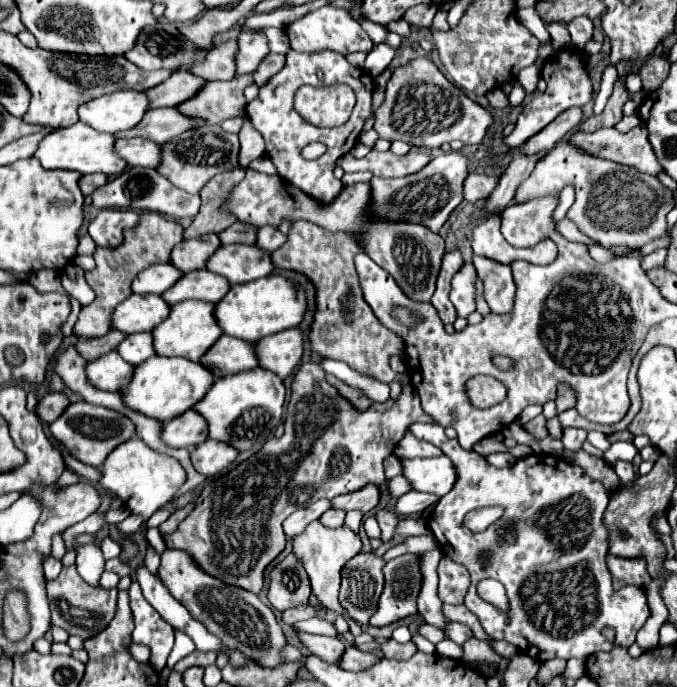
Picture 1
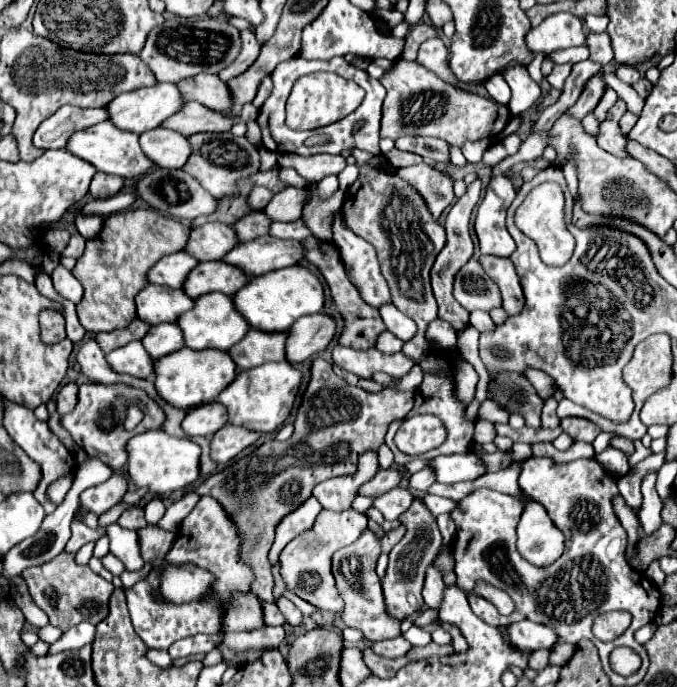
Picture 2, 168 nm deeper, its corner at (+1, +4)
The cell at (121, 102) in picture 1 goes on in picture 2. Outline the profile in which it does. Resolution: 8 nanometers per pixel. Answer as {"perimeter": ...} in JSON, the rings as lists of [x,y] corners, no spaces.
{"perimeter":[[[157,83],[155,87],[141,87],[135,91],[121,93],[105,109],[109,111],[109,121],[115,127],[131,133],[143,133],[147,129],[159,127],[171,113],[177,113],[181,107],[183,107],[183,101],[177,87],[173,83]]]}

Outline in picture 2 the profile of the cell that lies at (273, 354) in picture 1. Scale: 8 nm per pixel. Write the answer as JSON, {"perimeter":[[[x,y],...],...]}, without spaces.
{"perimeter":[[[323,313],[305,315],[297,319],[287,329],[287,339],[285,339],[287,363],[297,365],[309,359],[311,355],[323,351],[335,333],[337,333],[335,323]]]}

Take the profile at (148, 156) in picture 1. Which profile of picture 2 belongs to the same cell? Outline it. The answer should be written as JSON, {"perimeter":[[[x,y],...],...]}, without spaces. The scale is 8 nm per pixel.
{"perimeter":[[[157,127],[157,129],[141,133],[139,143],[143,153],[157,167],[165,167],[165,169],[179,169],[191,153],[187,137],[165,127]]]}

